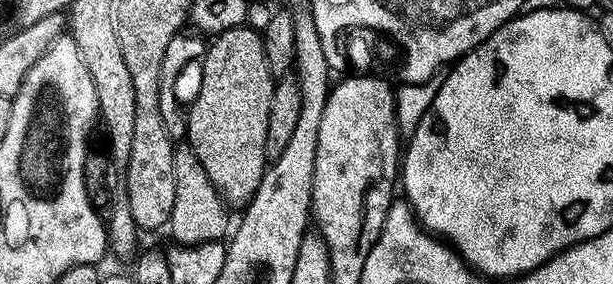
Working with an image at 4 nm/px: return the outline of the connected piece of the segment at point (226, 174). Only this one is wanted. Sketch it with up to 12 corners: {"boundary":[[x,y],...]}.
{"boundary":[[219,33],[202,57],[188,144],[245,203],[266,171],[277,81],[264,37]]}

